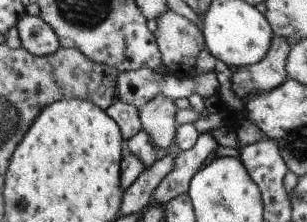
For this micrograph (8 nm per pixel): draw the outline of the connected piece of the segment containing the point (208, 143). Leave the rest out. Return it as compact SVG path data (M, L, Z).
M200 134L191 149L181 151L175 157L175 165L171 171L163 177L159 185L153 191L155 205L163 206L171 199L188 191L190 181L195 177L209 155L215 152L219 144L211 134Z

